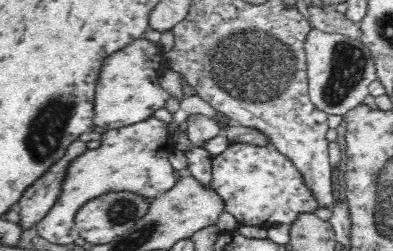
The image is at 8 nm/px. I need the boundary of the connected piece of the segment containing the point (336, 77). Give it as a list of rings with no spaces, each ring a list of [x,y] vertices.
[[[313,28],[307,33],[305,39],[306,65],[308,74],[308,93],[313,105],[321,112],[330,115],[339,115],[345,117],[346,114],[361,105],[368,95],[369,85],[377,78],[377,69],[367,45],[364,45],[360,39],[353,39],[341,34],[325,33],[320,29]]]

